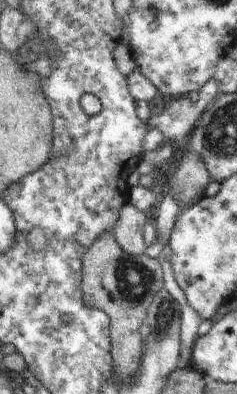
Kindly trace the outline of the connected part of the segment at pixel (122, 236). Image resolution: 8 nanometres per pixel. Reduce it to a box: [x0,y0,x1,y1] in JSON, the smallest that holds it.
[112,203,148,256]

